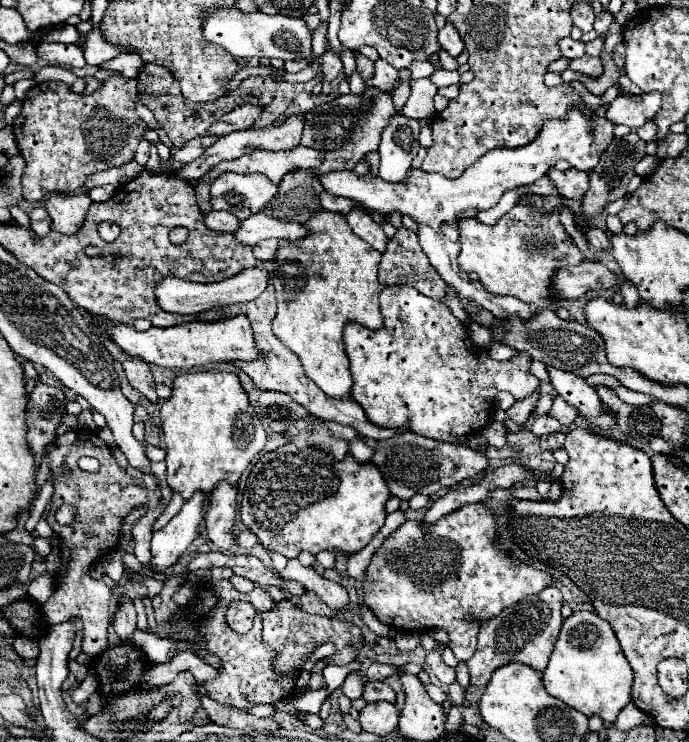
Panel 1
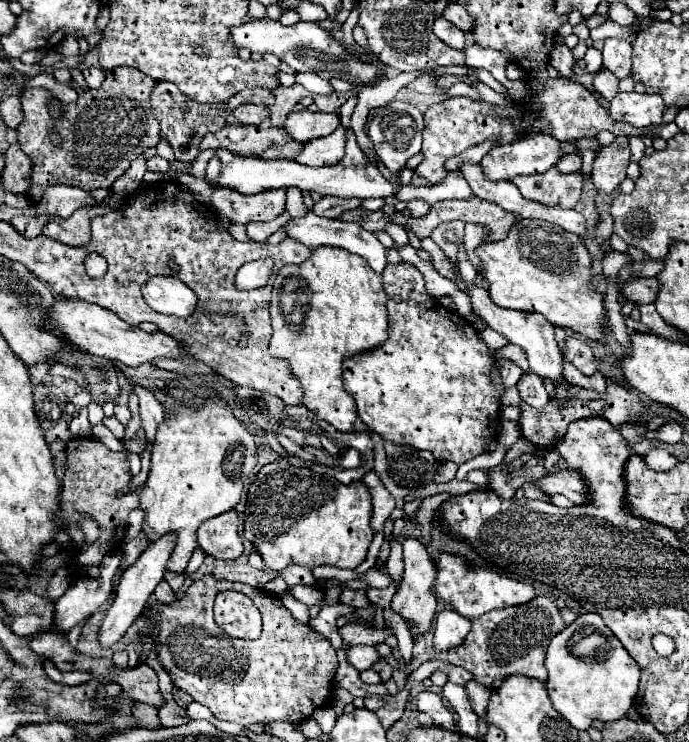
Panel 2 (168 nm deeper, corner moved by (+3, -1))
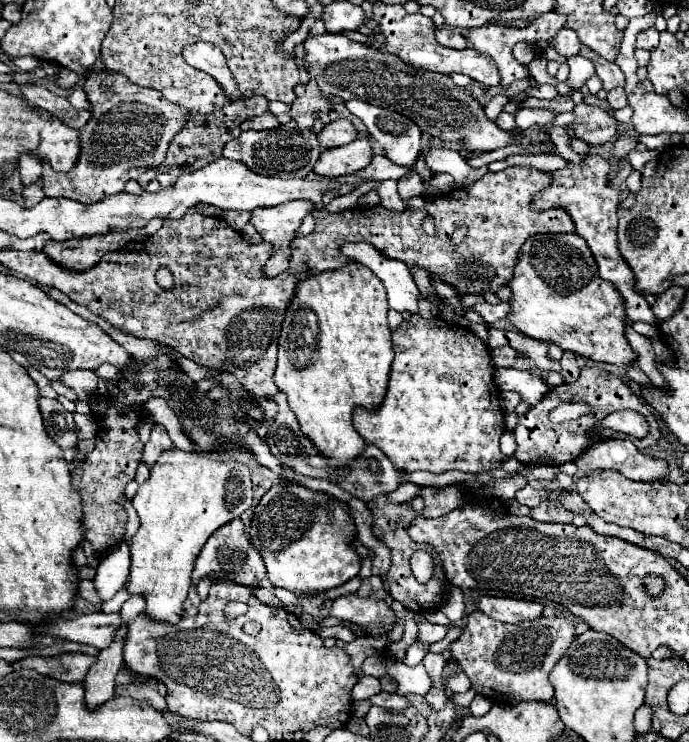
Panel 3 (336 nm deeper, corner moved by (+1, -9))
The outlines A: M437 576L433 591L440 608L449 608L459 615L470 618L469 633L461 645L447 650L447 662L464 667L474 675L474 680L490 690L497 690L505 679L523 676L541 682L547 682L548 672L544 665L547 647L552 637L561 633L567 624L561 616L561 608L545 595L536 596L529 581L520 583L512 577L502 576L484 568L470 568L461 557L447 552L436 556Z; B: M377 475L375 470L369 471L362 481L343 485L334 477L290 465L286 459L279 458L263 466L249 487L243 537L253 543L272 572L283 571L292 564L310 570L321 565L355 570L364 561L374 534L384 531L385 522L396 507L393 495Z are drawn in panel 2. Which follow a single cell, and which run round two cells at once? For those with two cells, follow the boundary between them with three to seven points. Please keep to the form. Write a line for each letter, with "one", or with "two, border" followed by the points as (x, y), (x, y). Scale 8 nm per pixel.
A: two, border (535, 597), (522, 604), (488, 610), (483, 614), (470, 618)
B: two, border (361, 482), (366, 486), (370, 494), (372, 510), (369, 524), (370, 529), (374, 533)

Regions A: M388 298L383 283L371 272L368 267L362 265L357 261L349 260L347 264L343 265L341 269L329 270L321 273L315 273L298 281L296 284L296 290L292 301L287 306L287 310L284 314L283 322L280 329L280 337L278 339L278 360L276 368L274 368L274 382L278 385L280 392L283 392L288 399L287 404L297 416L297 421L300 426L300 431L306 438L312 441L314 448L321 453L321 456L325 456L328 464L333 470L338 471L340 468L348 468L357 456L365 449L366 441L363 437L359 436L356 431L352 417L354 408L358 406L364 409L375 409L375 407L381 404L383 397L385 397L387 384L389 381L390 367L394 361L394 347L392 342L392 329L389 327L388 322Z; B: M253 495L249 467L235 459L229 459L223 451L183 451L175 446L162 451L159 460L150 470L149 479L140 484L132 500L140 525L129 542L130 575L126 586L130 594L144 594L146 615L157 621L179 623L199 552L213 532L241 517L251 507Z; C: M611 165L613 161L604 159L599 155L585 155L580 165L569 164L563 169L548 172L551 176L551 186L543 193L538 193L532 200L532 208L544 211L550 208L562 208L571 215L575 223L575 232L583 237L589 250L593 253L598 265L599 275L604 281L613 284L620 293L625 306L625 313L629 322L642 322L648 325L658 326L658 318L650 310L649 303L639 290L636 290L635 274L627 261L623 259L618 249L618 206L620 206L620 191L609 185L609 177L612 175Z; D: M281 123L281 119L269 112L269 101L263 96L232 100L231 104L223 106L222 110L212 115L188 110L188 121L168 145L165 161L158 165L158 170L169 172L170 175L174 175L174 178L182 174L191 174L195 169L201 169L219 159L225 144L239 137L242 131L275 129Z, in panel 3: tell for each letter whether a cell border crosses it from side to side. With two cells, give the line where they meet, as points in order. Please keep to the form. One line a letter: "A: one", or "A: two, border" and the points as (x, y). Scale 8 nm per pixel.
A: one
B: one
C: one
D: two, border (268, 112), (248, 117), (239, 125), (242, 130)

